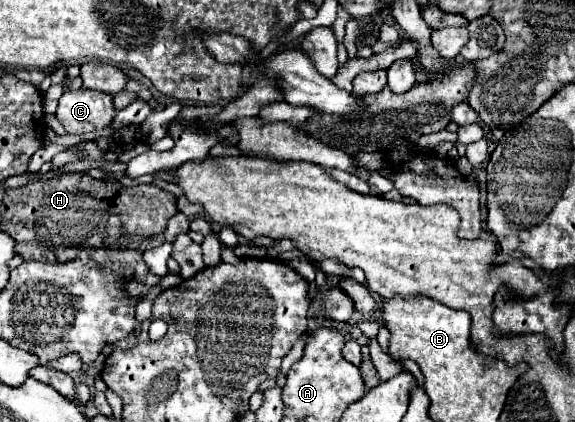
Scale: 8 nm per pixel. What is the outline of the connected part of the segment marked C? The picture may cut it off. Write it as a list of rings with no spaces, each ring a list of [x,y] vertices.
[[[85,88],[69,90],[61,96],[55,116],[69,134],[103,130],[115,118],[113,96]]]

